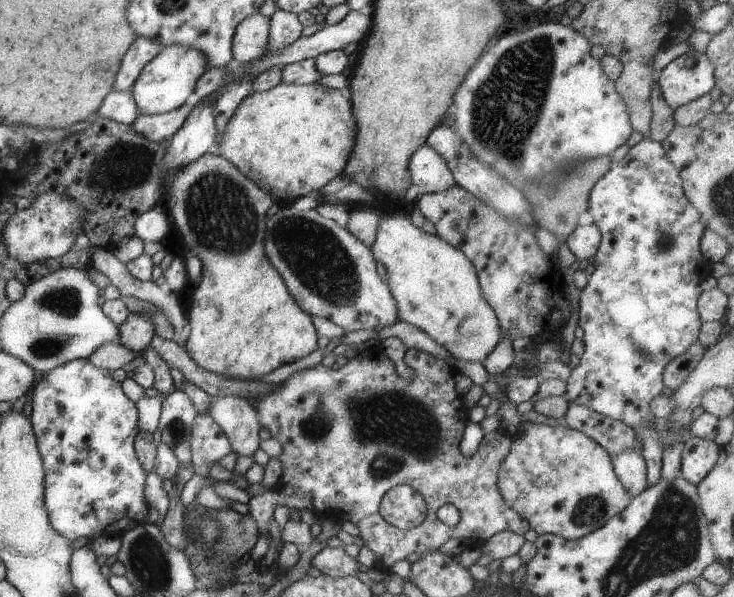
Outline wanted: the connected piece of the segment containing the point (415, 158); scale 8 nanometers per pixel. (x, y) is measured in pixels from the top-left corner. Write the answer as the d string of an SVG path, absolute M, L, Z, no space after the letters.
M425 143L409 157L407 172L411 184L420 188L418 198L447 190L456 184L449 168L445 166L445 160L433 148L425 146Z

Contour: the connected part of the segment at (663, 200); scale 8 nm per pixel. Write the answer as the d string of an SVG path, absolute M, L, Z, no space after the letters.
M647 138L641 139L637 144L627 150L627 154L618 160L613 166L593 185L588 196L588 207L586 210L592 215L593 224L599 229L601 234L600 243L592 256L591 263L594 265L594 270L587 278L585 286L580 290L580 298L578 302L578 326L582 330L582 341L584 349L581 356L578 356L579 361L577 366L570 370L567 377L565 392L562 396L571 402L577 402L589 410L593 410L609 418L615 418L623 424L630 426L636 434L639 453L643 457L646 464L645 487L653 486L653 482L657 482L660 476L662 463L662 448L661 444L657 442L657 434L659 431L649 428L647 420L653 418L653 414L649 412L649 402L653 398L661 395L663 389L663 369L673 358L683 354L695 339L698 338L699 328L702 320L699 318L699 313L696 307L697 299L701 294L699 290L699 282L704 275L709 274L711 264L703 261L699 251L699 241L701 235L705 230L705 225L701 220L701 216L685 196L682 189L681 179L677 174L677 169L674 167L666 156L666 152L661 148L660 143L649 140Z

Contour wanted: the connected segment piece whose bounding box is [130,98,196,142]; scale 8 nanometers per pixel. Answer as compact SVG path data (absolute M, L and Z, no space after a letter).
M188 98L179 108L154 115L137 115L137 118L131 122L131 128L142 134L150 141L163 141L172 137L189 114L189 110L195 106L196 99Z

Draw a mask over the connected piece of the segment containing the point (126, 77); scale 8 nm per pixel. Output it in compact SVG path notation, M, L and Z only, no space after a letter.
M135 37L135 42L127 48L121 66L115 74L115 82L113 82L112 90L130 90L133 82L141 68L145 66L152 58L155 58L162 49L161 44L157 40L149 40L149 38Z

